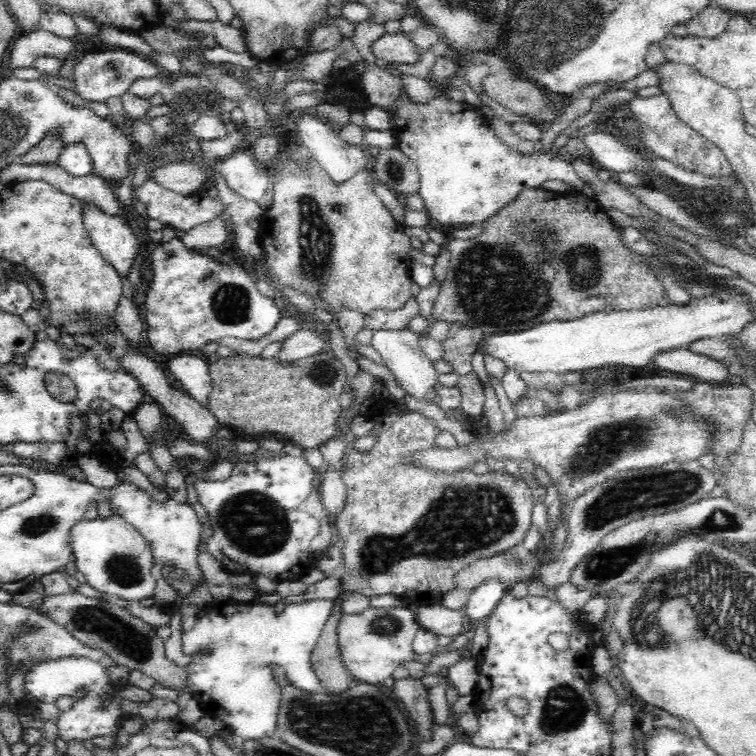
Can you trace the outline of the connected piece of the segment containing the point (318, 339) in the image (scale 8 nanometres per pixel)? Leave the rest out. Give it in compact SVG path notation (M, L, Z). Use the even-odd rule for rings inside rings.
M298 330L286 338L284 348L276 355L282 360L298 360L326 352L326 340L314 330Z

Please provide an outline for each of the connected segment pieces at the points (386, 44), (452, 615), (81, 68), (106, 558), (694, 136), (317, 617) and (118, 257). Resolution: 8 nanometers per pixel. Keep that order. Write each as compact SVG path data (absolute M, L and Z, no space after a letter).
M403 32L384 33L370 46L374 58L382 58L388 62L414 64L420 60L421 52L408 35Z
M434 603L419 605L415 619L421 628L435 635L442 634L449 637L462 633L465 616L463 610L450 610L439 603Z
M126 49L88 53L73 64L75 92L88 102L106 102L112 96L122 96L129 86L139 78L155 77L158 74L156 62L143 58Z
M112 513L109 517L87 520L82 517L69 532L69 547L71 556L74 559L77 570L82 572L86 582L100 593L114 594L122 600L144 600L144 598L153 598L154 588L156 588L156 579L152 576L153 548L149 541L142 536L141 532L125 520L125 517Z
M660 94L660 96L640 97L638 95L630 99L626 105L632 111L632 117L640 123L636 137L644 142L646 154L652 150L654 157L676 163L676 165L688 169L688 171L696 171L706 177L736 175L721 148L706 140L706 137L698 134L677 117L673 105L670 104L669 96Z
M228 598L228 602L218 602L216 606L204 608L192 629L182 632L182 651L188 656L196 654L184 668L189 673L189 683L204 709L204 715L222 719L226 728L234 730L235 739L239 742L275 737L280 687L276 683L273 667L282 668L287 680L295 688L309 693L322 690L321 682L312 669L311 652L322 634L333 606L334 601L331 599L306 600L286 605L278 615L274 611L274 605L262 606L260 602Z
M83 203L83 225L100 255L115 269L120 278L126 278L136 258L146 259L140 252L139 241L120 215L106 214L98 207Z

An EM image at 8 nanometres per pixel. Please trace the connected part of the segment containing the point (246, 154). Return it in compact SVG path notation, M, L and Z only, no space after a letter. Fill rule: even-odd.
M249 146L240 153L234 153L222 161L214 161L214 169L224 177L234 193L251 202L258 202L272 189L272 176L258 171Z

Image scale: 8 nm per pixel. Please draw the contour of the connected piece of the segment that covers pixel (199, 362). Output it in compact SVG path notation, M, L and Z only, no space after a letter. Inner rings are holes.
M176 354L176 358L172 358L172 362L168 364L168 369L194 400L209 408L208 396L212 390L212 377L206 361L195 355Z

